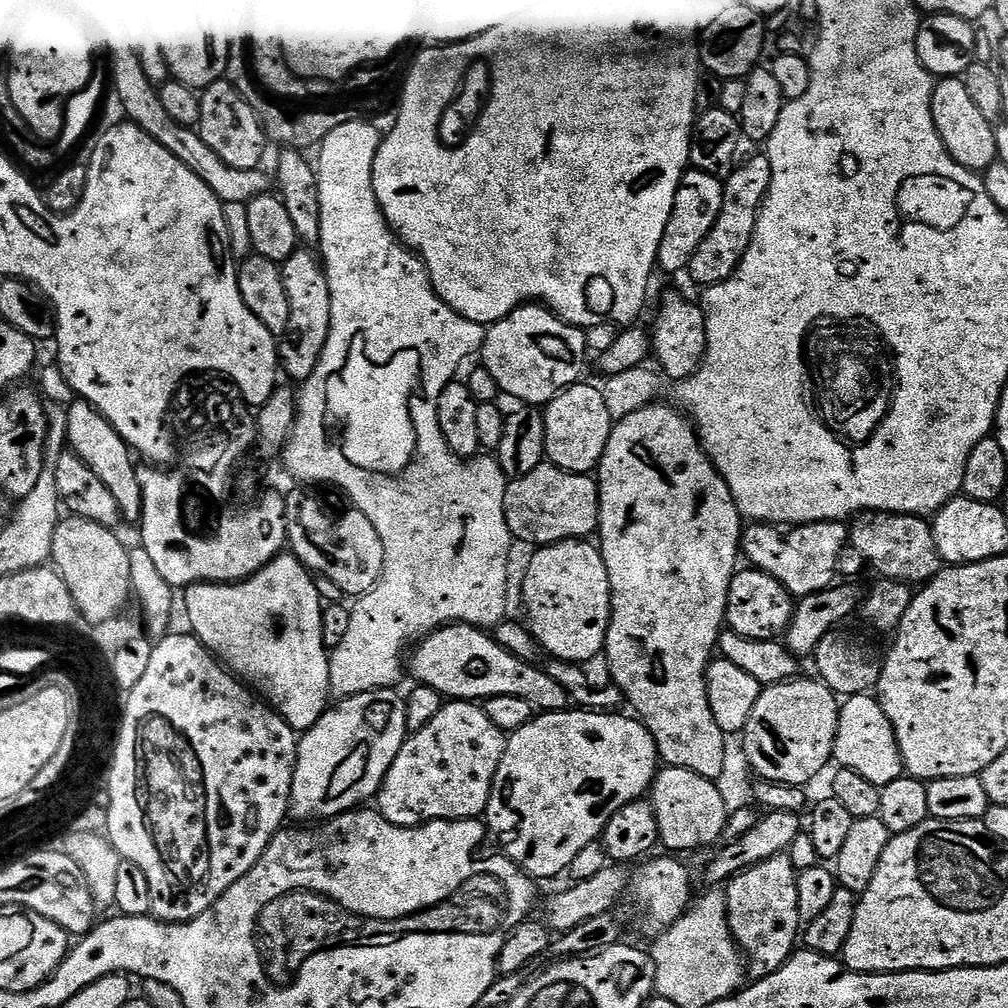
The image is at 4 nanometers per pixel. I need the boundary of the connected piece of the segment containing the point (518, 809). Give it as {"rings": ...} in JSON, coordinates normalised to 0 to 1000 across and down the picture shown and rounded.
{"rings":[[[561,704],[559,706],[536,706],[529,709],[526,716],[522,716],[522,720],[518,720],[513,726],[507,727],[503,731],[500,747],[498,748],[498,756],[494,760],[494,764],[490,768],[490,776],[488,777],[488,787],[484,793],[484,805],[482,807],[482,821],[485,826],[488,825],[496,832],[499,848],[508,853],[513,859],[520,864],[523,869],[527,869],[529,874],[544,873],[547,869],[560,869],[563,866],[565,855],[569,855],[569,851],[580,839],[592,836],[599,828],[599,820],[601,815],[605,815],[605,812],[609,812],[612,804],[617,804],[617,800],[621,800],[625,796],[636,793],[646,783],[647,775],[651,773],[653,765],[653,747],[651,745],[651,737],[645,728],[645,724],[636,718],[634,713],[623,710],[607,710],[603,704]]]}

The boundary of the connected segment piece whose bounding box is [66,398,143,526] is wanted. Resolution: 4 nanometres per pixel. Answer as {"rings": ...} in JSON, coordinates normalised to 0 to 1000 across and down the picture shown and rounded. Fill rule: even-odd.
{"rings":[[[77,395],[68,401],[65,412],[67,412],[66,443],[82,460],[89,462],[89,466],[93,466],[93,470],[97,470],[99,477],[105,481],[105,486],[109,486],[109,490],[113,490],[113,494],[117,498],[120,517],[124,521],[126,519],[131,522],[138,521],[142,510],[141,483],[138,482],[135,470],[137,460],[131,457],[132,445],[127,438],[121,436],[117,427],[113,427],[113,423],[109,423],[109,419],[105,419],[101,410],[85,400],[84,397]]]}

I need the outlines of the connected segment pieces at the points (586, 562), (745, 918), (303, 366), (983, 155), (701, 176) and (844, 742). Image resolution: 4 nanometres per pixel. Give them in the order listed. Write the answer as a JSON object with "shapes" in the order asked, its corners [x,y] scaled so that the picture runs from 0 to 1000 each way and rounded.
{"shapes":[[[[582,535],[559,536],[553,540],[533,543],[520,567],[520,603],[524,606],[523,622],[533,640],[545,648],[545,652],[563,656],[564,659],[582,660],[582,655],[594,652],[599,646],[603,618],[607,608],[605,569],[601,569],[601,558],[594,543]]],[[[785,848],[769,849],[747,861],[741,861],[732,869],[727,869],[721,878],[722,886],[722,918],[726,929],[734,938],[734,943],[740,949],[741,959],[747,969],[763,968],[780,955],[792,937],[792,926],[796,921],[796,914],[792,907],[792,879],[790,871],[792,861],[786,858]]],[[[295,248],[278,263],[284,297],[288,299],[288,323],[276,337],[276,361],[290,377],[301,379],[315,367],[315,355],[327,335],[327,280],[321,263],[310,248]]],[[[934,78],[925,88],[925,112],[927,113],[927,125],[938,145],[940,154],[946,157],[948,163],[969,173],[989,162],[988,153],[988,127],[974,112],[966,106],[966,100],[958,90],[955,78]]],[[[689,169],[680,170],[679,176],[675,178],[673,192],[669,192],[669,208],[665,208],[661,232],[657,232],[657,240],[653,244],[651,261],[656,271],[658,269],[678,271],[682,267],[685,256],[688,256],[688,248],[696,244],[696,236],[700,236],[708,220],[712,220],[717,195],[718,179],[715,176]]],[[[865,688],[840,691],[833,698],[833,711],[829,725],[827,754],[834,763],[855,768],[855,772],[867,776],[867,780],[878,782],[883,776],[898,769],[897,753],[887,728],[883,712],[875,704],[872,693]]]]}

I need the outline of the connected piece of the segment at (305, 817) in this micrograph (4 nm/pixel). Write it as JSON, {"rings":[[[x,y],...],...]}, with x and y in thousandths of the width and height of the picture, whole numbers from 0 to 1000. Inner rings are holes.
{"rings":[[[376,683],[370,687],[360,687],[354,690],[342,690],[336,696],[330,697],[325,705],[319,708],[319,712],[315,712],[315,716],[312,716],[312,720],[308,720],[306,725],[297,731],[294,739],[294,763],[292,764],[292,772],[290,773],[290,787],[288,788],[288,796],[286,797],[286,805],[289,813],[294,815],[320,815],[328,813],[330,810],[337,810],[340,806],[348,806],[360,794],[368,795],[376,786],[379,776],[385,770],[387,760],[391,756],[391,752],[395,748],[395,744],[401,739],[403,731],[406,729],[405,717],[403,716],[403,693],[400,689],[396,690],[393,683]]]}

